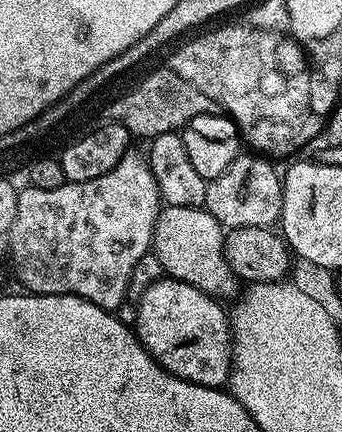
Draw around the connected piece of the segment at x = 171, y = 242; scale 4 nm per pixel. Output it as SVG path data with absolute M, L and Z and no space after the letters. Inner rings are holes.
M164 206L157 217L153 253L157 261L161 261L164 276L193 285L193 289L201 289L201 293L217 300L231 301L240 294L241 280L229 265L223 248L224 238L223 224L207 211L206 206Z

